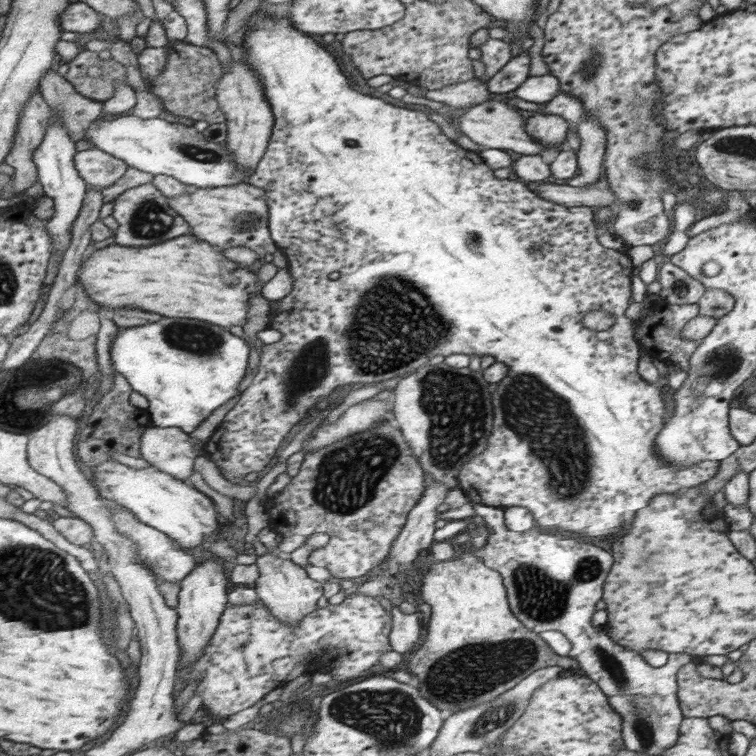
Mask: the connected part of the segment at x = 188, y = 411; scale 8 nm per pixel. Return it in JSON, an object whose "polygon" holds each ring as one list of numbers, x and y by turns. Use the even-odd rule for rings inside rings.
{"polygon":[[164,317,158,324,123,328,112,345,116,370,131,380,136,391,149,399,152,419,158,427,177,426,188,434,196,432,218,408,243,394,243,384,250,366,250,344,226,328,204,320]]}

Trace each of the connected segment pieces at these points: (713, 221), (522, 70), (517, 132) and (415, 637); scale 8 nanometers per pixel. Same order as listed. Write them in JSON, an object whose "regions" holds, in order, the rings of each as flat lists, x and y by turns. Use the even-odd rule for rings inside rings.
{"regions":[[[729,191,729,196,727,196,727,207,721,212,695,222,695,224,687,230,687,235,693,237,715,226,728,224,729,222,738,222,752,209,749,202,746,202,743,194,744,191]],[[524,50,510,59,490,80,486,81,491,94,503,94,519,88,529,77,530,55]],[[490,98,482,104,466,108,466,113,455,119,454,124,458,126,459,133,466,134,470,140,487,149,513,150,526,156,542,154,545,149,545,146,529,136,527,129,524,128,522,111,509,105,507,101]],[[397,606,390,613,393,615,393,627,389,636,392,650,401,654,412,653,412,648,415,648,422,636,420,614,403,613]]]}

